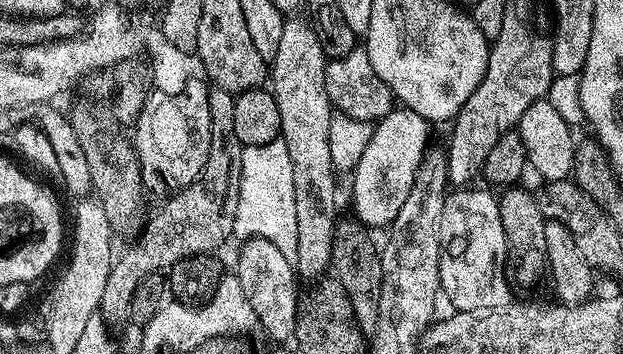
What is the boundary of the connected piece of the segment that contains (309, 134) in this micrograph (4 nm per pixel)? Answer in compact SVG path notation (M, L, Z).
M291 16L285 21L285 29L281 32L281 45L277 48L275 61L269 66L269 86L277 100L277 108L281 112L280 135L289 152L289 160L293 164L293 192L297 208L297 252L293 259L296 275L304 283L314 283L328 273L333 256L333 236L335 235L335 172L337 166L332 161L330 148L330 120L333 107L325 88L324 70L328 59L321 48L321 40L317 36L314 25L303 16Z

